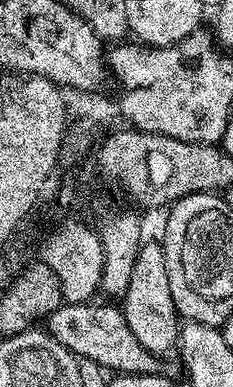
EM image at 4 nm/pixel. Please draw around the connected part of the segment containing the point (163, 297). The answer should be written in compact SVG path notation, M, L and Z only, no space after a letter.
M142 240L131 267L131 283L127 283L127 291L123 294L124 301L123 312L127 327L131 327L131 335L135 335L135 339L139 339L147 351L162 355L178 348L179 318L171 299L171 283L167 283L165 246L160 240Z

